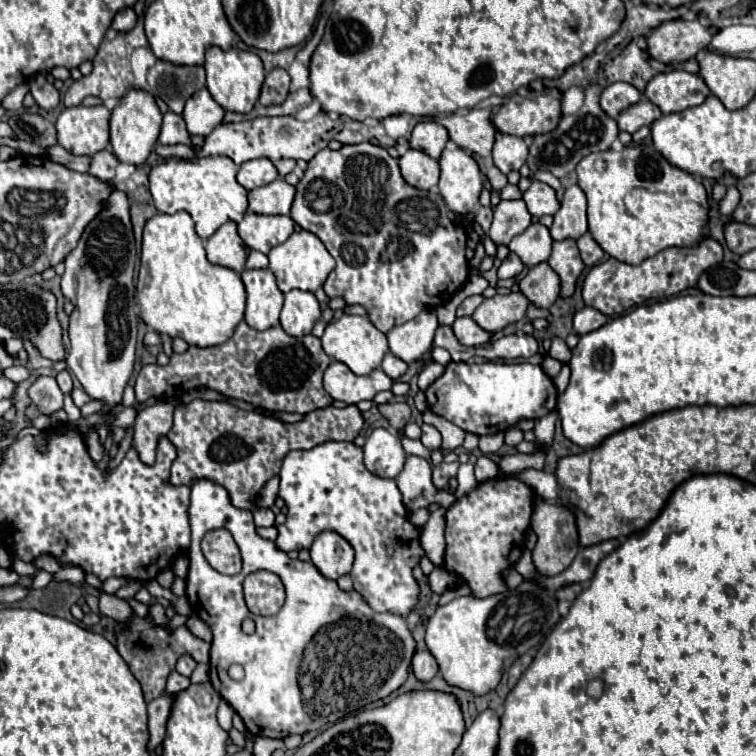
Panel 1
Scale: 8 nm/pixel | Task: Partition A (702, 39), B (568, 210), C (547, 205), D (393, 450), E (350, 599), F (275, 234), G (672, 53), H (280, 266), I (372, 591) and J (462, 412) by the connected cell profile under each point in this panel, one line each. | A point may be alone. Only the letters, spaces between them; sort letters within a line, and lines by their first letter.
A G
B
C
D
E
F
H
I
J

